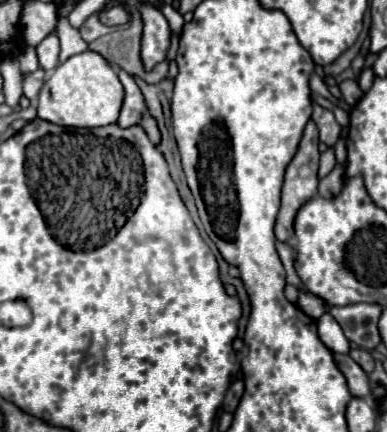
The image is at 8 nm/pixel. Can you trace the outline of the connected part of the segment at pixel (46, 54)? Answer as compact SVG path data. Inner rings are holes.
M56 32L48 34L38 46L38 60L40 60L40 68L42 70L54 70L58 66L58 54L60 54L60 44L58 44L58 36Z

